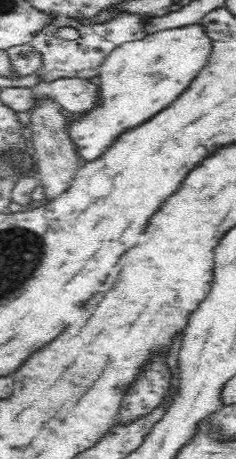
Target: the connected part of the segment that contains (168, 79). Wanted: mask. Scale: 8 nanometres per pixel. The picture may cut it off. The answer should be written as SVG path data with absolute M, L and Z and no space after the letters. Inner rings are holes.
M202 22L149 32L142 38L127 40L112 49L96 75L100 89L99 105L80 120L69 122L70 136L81 160L95 159L119 132L150 118L155 115L155 112L171 103L171 100L175 99L199 75L198 71L208 62L211 50L211 36L207 34Z

